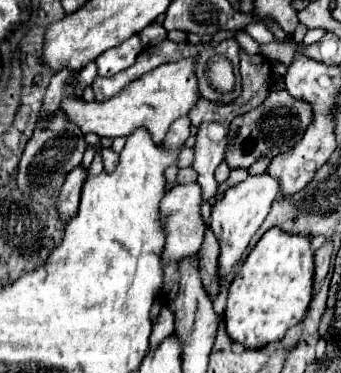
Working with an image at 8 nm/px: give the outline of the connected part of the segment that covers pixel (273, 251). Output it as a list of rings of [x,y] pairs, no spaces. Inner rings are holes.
[[[268,230],[252,248],[236,272],[226,300],[226,332],[244,348],[262,348],[280,342],[288,328],[302,322],[310,308],[314,282],[314,252],[310,238],[292,236],[282,230]]]

